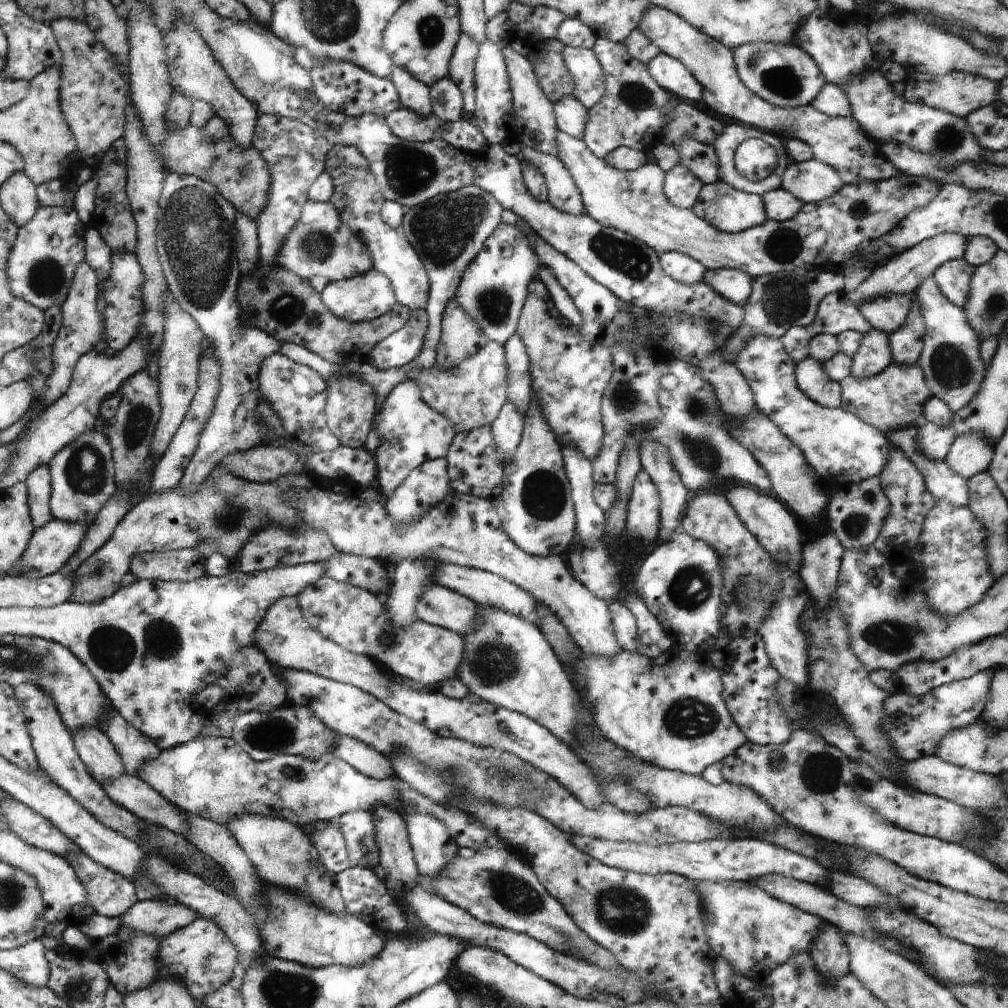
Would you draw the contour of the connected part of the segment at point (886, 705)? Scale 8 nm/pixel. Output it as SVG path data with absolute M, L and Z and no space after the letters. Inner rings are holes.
M994 669L977 672L974 676L967 679L957 680L948 684L933 688L921 697L910 696L906 693L889 694L883 702L881 731L886 738L889 747L898 760L913 761L924 757L936 756L940 741L951 730L963 727L981 718L982 711L986 706L989 697Z

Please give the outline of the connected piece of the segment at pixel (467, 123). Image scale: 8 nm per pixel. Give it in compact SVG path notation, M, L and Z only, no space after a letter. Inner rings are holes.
M470 119L446 123L442 139L456 148L469 151L471 154L478 153L479 150L483 149L483 145L488 142L480 129L476 128Z

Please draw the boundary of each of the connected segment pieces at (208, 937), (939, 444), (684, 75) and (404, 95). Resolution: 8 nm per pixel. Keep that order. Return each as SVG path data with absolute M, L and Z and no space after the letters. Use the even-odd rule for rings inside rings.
M198 916L193 920L192 923L190 923L188 926L178 929L177 931L174 931L172 934L165 936L164 938L158 938L159 939L159 949L158 949L158 962L159 962L159 972L157 973L160 974L160 971L162 973L165 973L166 975L171 975L172 977L177 977L183 985L189 990L190 994L193 996L193 999L200 1003L202 1002L205 998L210 996L213 992L216 992L220 987L224 986L226 983L229 982L230 979L234 978L233 976L233 970L234 967L237 966L238 959L240 959L240 952L238 952L238 948L236 945L229 939L227 934L216 924L214 921L208 920L206 917L200 917Z
M921 421L918 427L918 451L928 459L945 460L954 439L957 437L953 422L947 427L941 427L931 422Z
M661 53L647 64L650 74L662 88L673 92L679 101L694 104L703 98L703 88L677 57Z
M398 64L394 66L390 78L396 86L402 106L424 116L433 114L432 94L429 85L418 80L418 77L414 78L404 66L398 66Z

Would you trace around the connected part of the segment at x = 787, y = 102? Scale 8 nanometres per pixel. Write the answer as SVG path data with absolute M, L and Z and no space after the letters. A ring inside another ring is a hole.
M760 42L735 48L733 59L741 80L759 97L779 107L799 107L812 104L824 84L825 76L812 57L796 43Z

